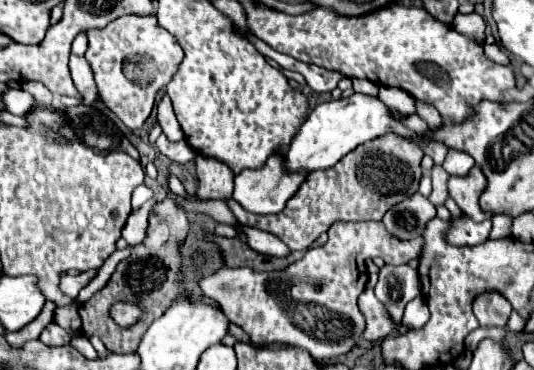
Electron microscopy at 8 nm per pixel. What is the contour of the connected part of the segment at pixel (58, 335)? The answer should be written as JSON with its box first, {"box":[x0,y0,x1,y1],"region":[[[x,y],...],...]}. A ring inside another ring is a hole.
{"box":[41,326,69,346],"region":[[[47,326],[45,330],[43,330],[43,334],[41,334],[41,342],[43,344],[47,344],[47,346],[61,346],[61,344],[67,344],[69,342],[69,336],[67,336],[67,332],[63,330],[63,328],[59,328],[59,326]]]}

